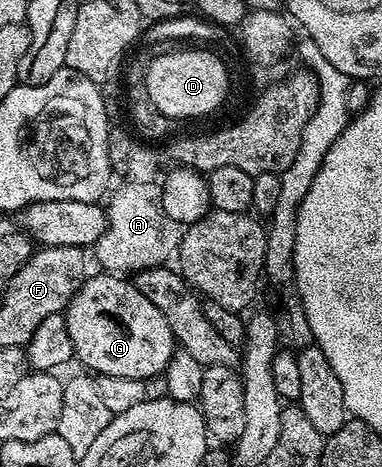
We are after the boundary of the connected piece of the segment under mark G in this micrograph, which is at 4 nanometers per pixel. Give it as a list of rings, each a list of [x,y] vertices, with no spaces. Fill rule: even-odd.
[[[108,271],[97,274],[97,277],[85,276],[79,282],[63,312],[75,360],[80,360],[85,370],[96,375],[122,375],[126,379],[143,382],[147,382],[148,377],[159,378],[178,348],[176,337],[170,331],[170,323],[166,323],[166,315],[162,315],[162,311],[158,311],[158,307],[154,307],[154,303],[150,303],[150,299],[146,299],[146,295],[142,295],[131,280]]]

